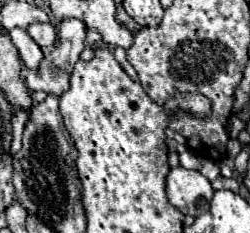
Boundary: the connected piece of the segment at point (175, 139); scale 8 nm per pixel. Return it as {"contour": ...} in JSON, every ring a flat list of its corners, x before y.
{"contour":[[166,128,166,144,168,144,168,150,174,150,178,154,188,150,188,144,186,144,184,136,178,134,176,130,170,130,170,128]]}

